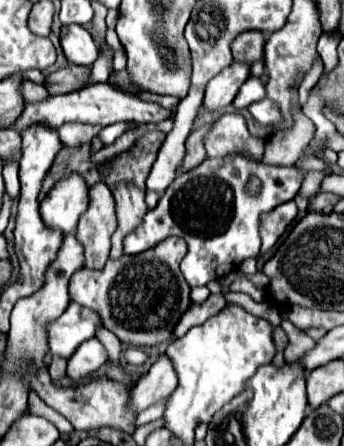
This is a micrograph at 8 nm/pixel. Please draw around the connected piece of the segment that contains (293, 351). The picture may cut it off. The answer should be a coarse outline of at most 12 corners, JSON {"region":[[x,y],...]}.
{"region":[[286,317],[280,327],[289,340],[283,352],[286,362],[295,362],[315,341],[294,327]]}

